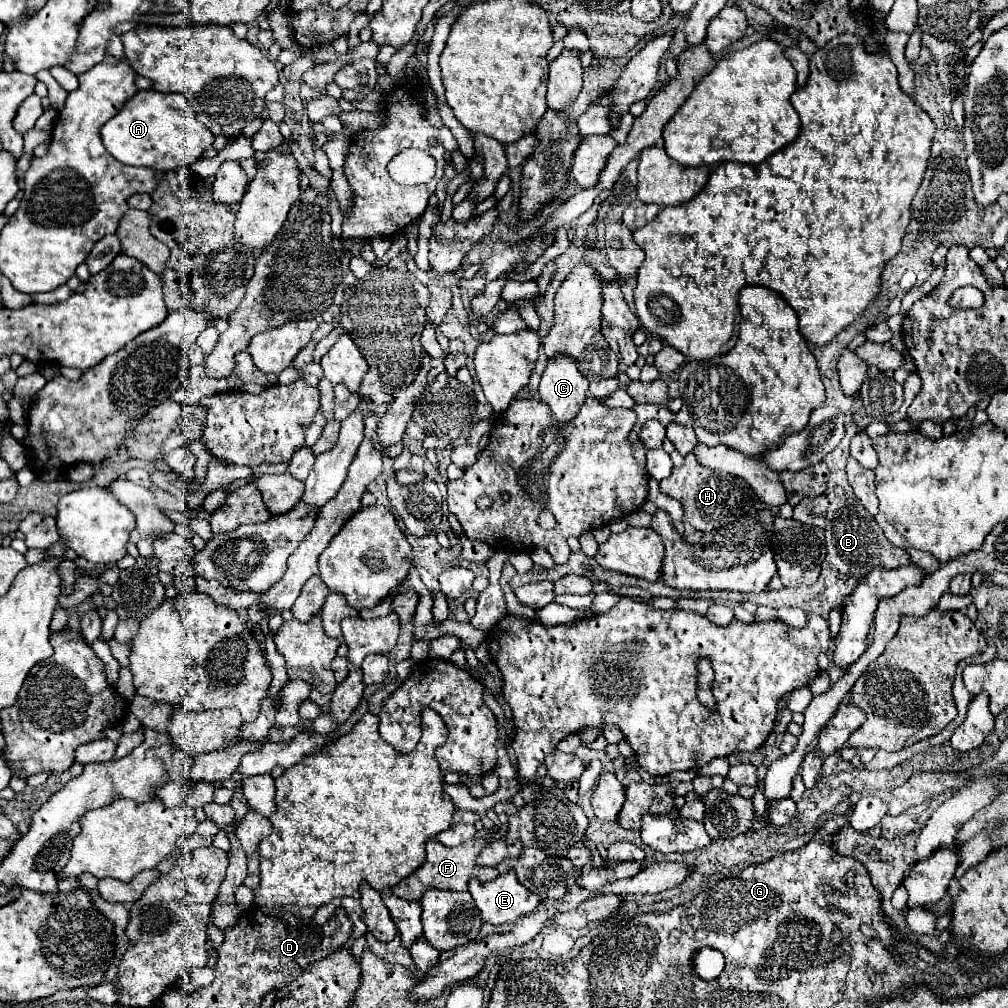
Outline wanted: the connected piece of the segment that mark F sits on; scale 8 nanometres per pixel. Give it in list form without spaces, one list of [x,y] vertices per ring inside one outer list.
[[[430,839],[426,843],[426,863],[418,867],[410,877],[402,879],[398,885],[394,885],[390,891],[396,897],[408,899],[408,901],[418,901],[424,891],[436,887],[436,889],[448,889],[448,891],[464,891],[468,887],[468,879],[472,877],[472,871],[476,867],[476,857],[486,845],[484,839],[470,839],[458,847],[446,847],[438,843],[436,839]]]

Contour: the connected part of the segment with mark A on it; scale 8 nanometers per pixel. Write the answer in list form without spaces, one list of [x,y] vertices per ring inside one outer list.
[[[150,89],[138,91],[126,101],[126,107],[106,121],[102,127],[102,141],[108,153],[124,165],[170,171],[200,159],[202,153],[212,147],[214,133],[196,121],[196,113],[182,93],[158,93]]]

